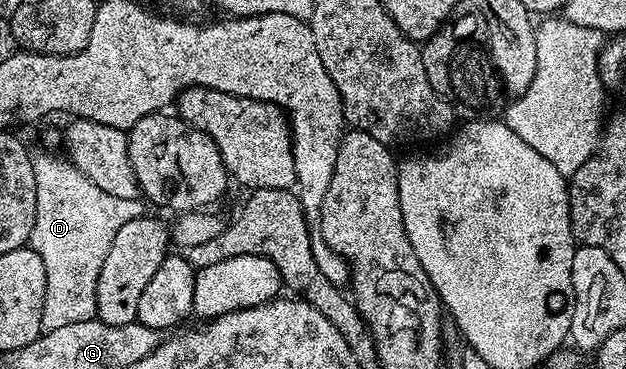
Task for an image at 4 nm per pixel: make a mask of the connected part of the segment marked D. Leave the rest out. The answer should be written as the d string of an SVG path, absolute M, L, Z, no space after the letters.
M35 149L30 155L36 172L36 224L28 246L37 252L40 260L44 260L46 287L42 328L48 331L64 328L68 324L89 322L95 317L96 280L100 280L100 268L104 268L104 256L108 256L108 248L112 248L116 232L120 232L128 220L143 217L144 210L143 203L137 197L108 196L104 188L96 188L96 184L92 184L92 180L88 180L88 176L80 173L68 160L57 158L49 149L41 149Z

